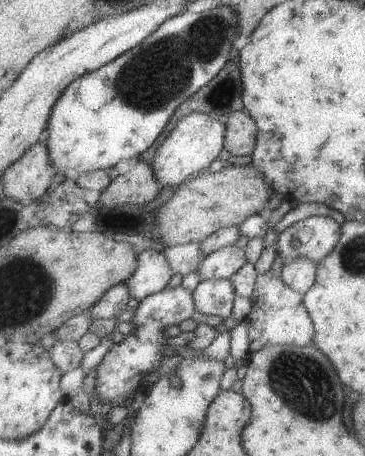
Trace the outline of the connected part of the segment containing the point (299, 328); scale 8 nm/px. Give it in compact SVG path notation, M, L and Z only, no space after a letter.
M273 270L259 274L255 285L256 290L251 296L252 310L244 320L248 323L251 352L261 351L266 345L312 346L316 329L313 316L305 305L305 295L286 284Z

